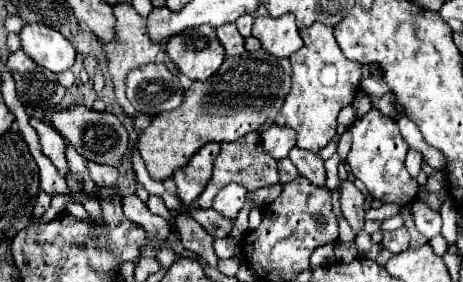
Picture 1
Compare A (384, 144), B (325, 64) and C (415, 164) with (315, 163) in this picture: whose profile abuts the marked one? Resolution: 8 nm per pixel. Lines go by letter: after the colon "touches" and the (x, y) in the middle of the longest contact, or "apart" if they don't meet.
A: apart
B: touches (306, 150)
C: apart

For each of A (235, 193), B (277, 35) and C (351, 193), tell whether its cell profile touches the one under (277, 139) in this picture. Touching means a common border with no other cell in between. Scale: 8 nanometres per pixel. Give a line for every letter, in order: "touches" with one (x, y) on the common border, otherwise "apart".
A: apart
B: apart
C: apart

